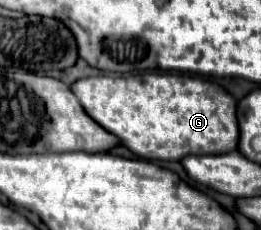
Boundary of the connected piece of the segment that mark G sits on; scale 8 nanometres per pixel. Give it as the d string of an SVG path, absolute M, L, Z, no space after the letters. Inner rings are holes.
M146 72L132 75L100 74L85 77L71 85L71 91L81 101L83 109L105 131L113 133L123 147L149 161L179 161L189 153L227 153L237 149L239 129L235 119L237 101L219 85L201 81L191 75L175 75L175 72Z

